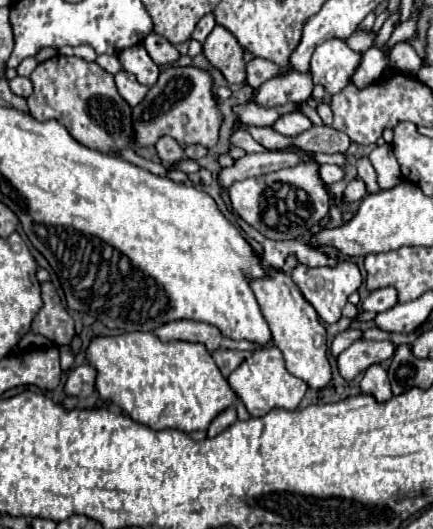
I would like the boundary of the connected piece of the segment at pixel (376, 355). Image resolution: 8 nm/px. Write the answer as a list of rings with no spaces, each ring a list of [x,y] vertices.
[[[355,341],[337,357],[339,373],[343,379],[351,381],[367,367],[387,361],[393,357],[393,353],[395,345],[391,341]]]

